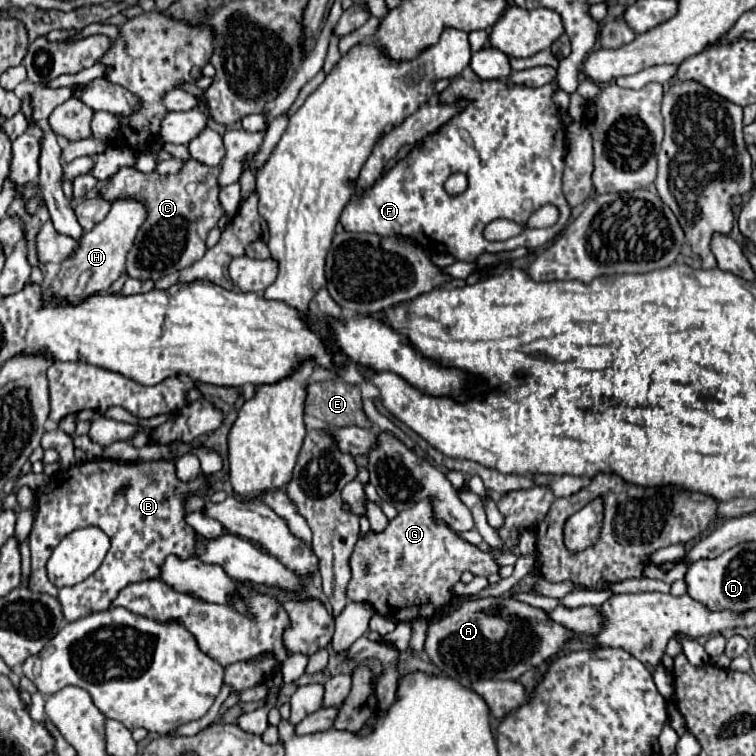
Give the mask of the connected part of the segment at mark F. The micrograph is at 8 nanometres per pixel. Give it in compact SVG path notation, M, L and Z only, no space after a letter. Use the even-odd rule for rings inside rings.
M457 77L451 85L439 95L441 101L453 103L459 97L471 99L471 105L455 115L449 123L445 123L437 133L427 135L427 139L413 149L403 161L397 163L383 179L379 179L373 187L365 191L363 197L355 195L345 211L341 213L339 223L345 231L367 231L377 233L381 237L401 235L417 245L421 245L429 253L439 253L439 245L443 251L451 253L459 261L477 261L483 253L503 253L513 251L517 247L535 249L539 245L549 243L557 237L557 233L567 225L571 209L561 191L563 177L563 157L565 157L565 127L561 121L561 113L553 103L553 95L559 89L557 81L551 81L543 87L509 87L501 81L465 81ZM455 171L463 171L469 179L467 191L461 195L447 195L443 183ZM543 205L555 205L559 209L559 221L547 229L525 229L521 235L511 237L509 241L487 241L483 237L483 229L495 219L511 219L515 223L525 225L531 213L535 213Z

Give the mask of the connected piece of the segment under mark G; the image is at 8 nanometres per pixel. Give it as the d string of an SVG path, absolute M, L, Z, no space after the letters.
M425 499L411 509L401 511L393 521L389 521L387 529L383 533L369 533L367 539L359 537L357 547L351 555L351 581L347 587L347 597L351 601L367 601L373 605L373 609L393 621L413 621L415 617L429 619L433 617L443 605L447 605L453 597L451 587L459 581L463 571L471 571L473 575L491 575L497 573L497 565L489 553L479 551L479 547L473 547L465 543L457 533L453 533L445 525L437 525L433 521L431 503Z

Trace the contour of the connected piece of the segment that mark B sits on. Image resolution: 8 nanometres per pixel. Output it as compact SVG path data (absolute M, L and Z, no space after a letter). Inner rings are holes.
M95 459L95 461L83 461L75 463L69 469L61 471L59 475L51 477L45 489L35 491L35 509L33 509L33 529L29 535L29 547L31 547L31 579L29 589L41 591L57 597L61 605L65 607L65 619L75 621L81 617L87 617L97 611L107 611L119 591L131 583L141 583L147 579L155 579L161 573L161 565L169 555L175 555L179 559L191 559L197 557L197 533L193 527L185 521L185 499L189 495L205 495L209 489L207 477L201 473L195 481L183 483L175 475L175 461L173 459L157 459L157 461L141 461L141 463L123 463L123 461L111 461L111 459ZM121 485L127 485L123 493L119 493ZM81 527L99 527L109 539L111 549L101 563L101 567L83 583L77 583L73 587L55 587L45 573L45 563L57 543L69 535L75 529Z

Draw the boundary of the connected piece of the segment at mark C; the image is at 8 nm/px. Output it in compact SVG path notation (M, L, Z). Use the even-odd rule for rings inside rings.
M195 159L183 163L173 175L139 173L135 169L119 169L101 187L99 197L115 203L119 199L135 199L145 205L147 219L137 231L135 243L127 255L125 273L133 279L159 281L165 275L191 267L205 255L207 233L217 225L223 211L217 199L219 167L205 167Z

